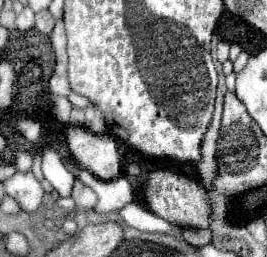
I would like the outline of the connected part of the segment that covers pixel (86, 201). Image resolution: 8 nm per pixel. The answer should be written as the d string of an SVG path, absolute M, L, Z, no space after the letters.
M77 180L75 186L73 186L73 200L75 200L75 204L79 208L87 208L89 210L89 208L93 208L97 204L97 194Z

